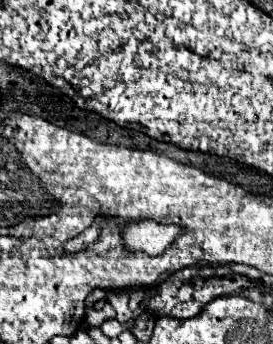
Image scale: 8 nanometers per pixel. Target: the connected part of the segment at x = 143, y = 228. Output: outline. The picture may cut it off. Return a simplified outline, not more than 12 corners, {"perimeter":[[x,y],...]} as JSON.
{"perimeter":[[137,221],[123,229],[125,247],[161,255],[181,235],[177,225]]}

